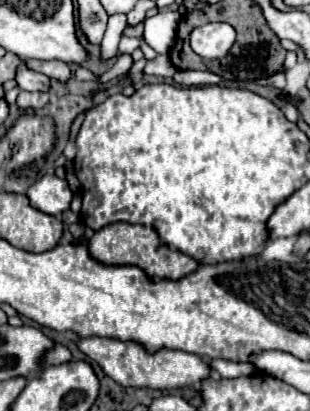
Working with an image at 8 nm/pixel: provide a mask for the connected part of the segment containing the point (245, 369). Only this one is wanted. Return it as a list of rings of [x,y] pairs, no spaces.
[[[210,360],[210,368],[222,378],[240,378],[252,376],[256,372],[254,364],[248,362],[230,362],[230,360]]]

